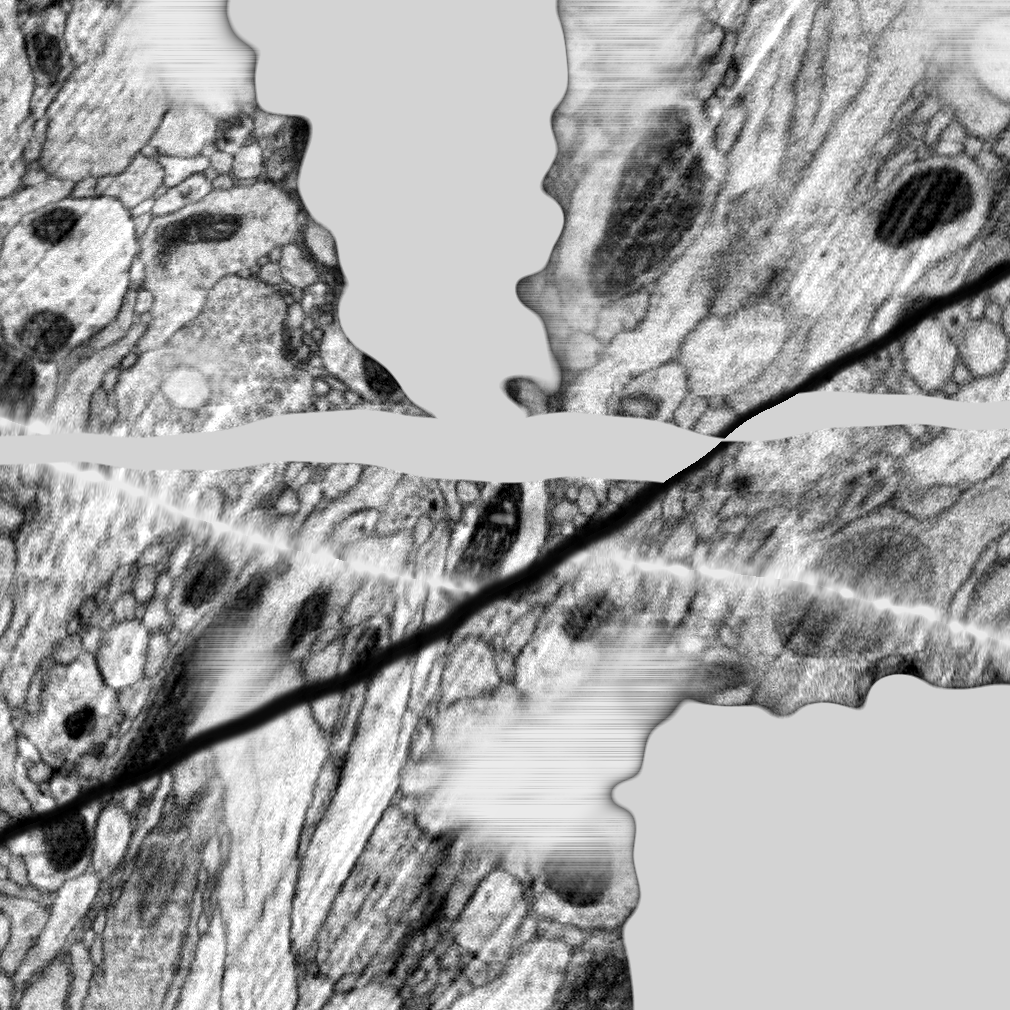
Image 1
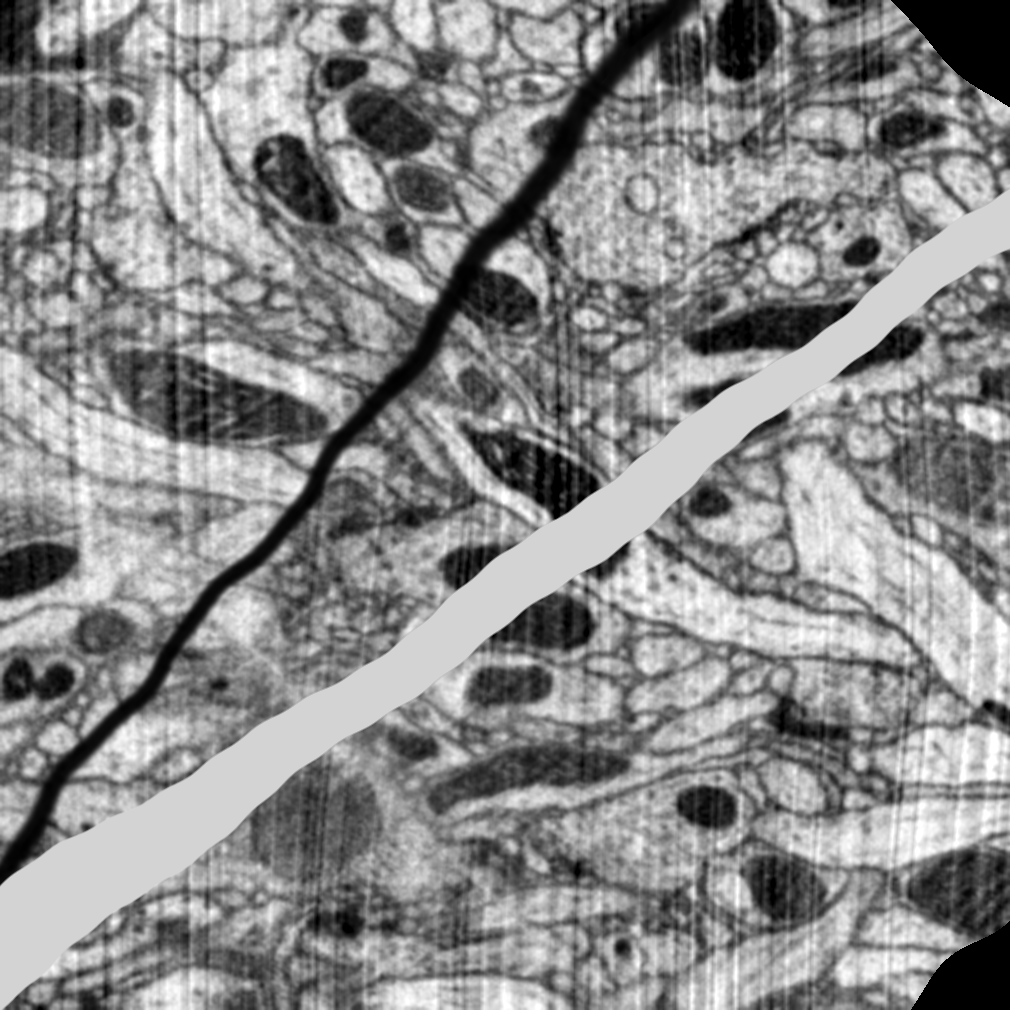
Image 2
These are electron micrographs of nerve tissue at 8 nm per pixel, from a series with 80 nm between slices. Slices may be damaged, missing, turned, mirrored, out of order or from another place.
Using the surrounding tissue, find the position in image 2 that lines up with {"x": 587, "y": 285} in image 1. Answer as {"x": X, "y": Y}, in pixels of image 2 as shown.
{"x": 333, "y": 414}

